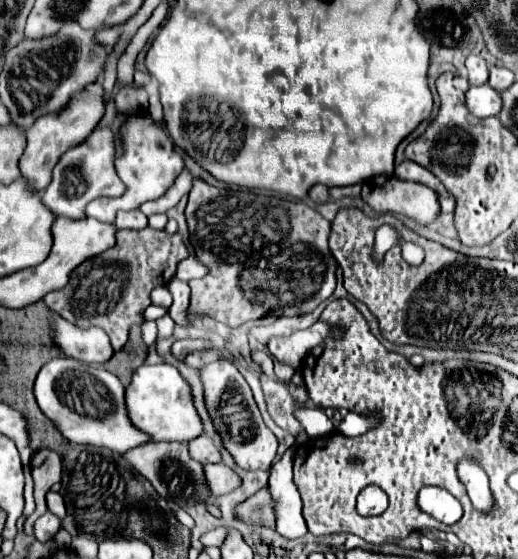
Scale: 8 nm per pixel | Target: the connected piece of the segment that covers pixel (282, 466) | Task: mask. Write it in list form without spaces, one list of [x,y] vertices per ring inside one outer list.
[[[287,449],[285,455],[269,471],[269,495],[275,503],[277,531],[283,537],[295,539],[307,531],[305,519],[301,515],[301,497],[297,485],[293,483],[293,451]]]

